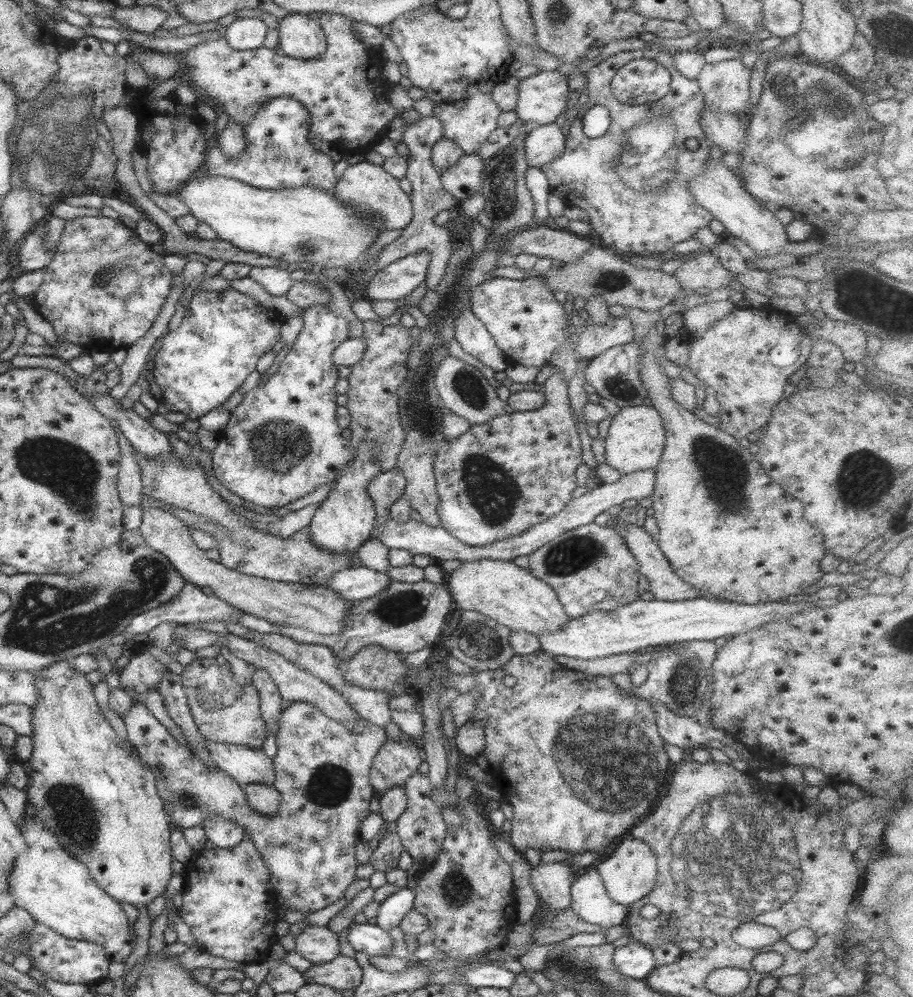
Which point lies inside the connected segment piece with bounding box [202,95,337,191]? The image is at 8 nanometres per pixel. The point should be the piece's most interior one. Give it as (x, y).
(277, 154)

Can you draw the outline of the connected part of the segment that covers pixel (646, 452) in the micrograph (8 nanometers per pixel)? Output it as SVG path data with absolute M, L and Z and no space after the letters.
M648 405L624 407L612 419L605 438L606 464L619 471L622 477L638 471L655 471L666 442L666 429L658 410Z

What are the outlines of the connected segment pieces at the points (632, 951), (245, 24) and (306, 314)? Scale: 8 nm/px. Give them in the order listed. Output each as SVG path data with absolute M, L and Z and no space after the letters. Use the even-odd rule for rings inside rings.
M632 941L627 946L617 948L613 962L623 976L638 981L646 980L657 967L653 950Z
M242 18L226 27L224 38L233 50L255 50L263 47L269 30L259 18Z
M316 303L308 307L303 311L302 321L304 321L304 326L294 342L292 348L287 352L284 360L281 362L278 372L274 373L270 379L262 387L254 387L243 395L243 400L232 409L228 424L226 428L219 433L220 438L218 440L217 447L213 450L213 464L212 469L214 469L214 475L216 479L224 485L230 492L235 493L236 496L244 499L244 501L252 502L255 505L260 505L265 509L280 509L290 503L298 501L298 499L303 498L307 494L315 491L322 485L331 485L334 483L342 471L342 468L349 464L351 457L354 455L354 449L350 447L349 441L342 437L342 429L336 421L336 408L338 404L336 403L336 397L338 393L334 389L336 382L338 382L338 366L332 361L332 354L339 344L342 344L345 340L348 340L348 327L350 323L345 317L337 316L328 309L328 305L318 305Z

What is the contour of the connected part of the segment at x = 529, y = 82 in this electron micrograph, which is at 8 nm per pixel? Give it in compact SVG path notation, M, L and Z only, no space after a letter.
M560 69L540 71L520 80L515 114L530 126L555 123L568 102L568 82L567 70Z

